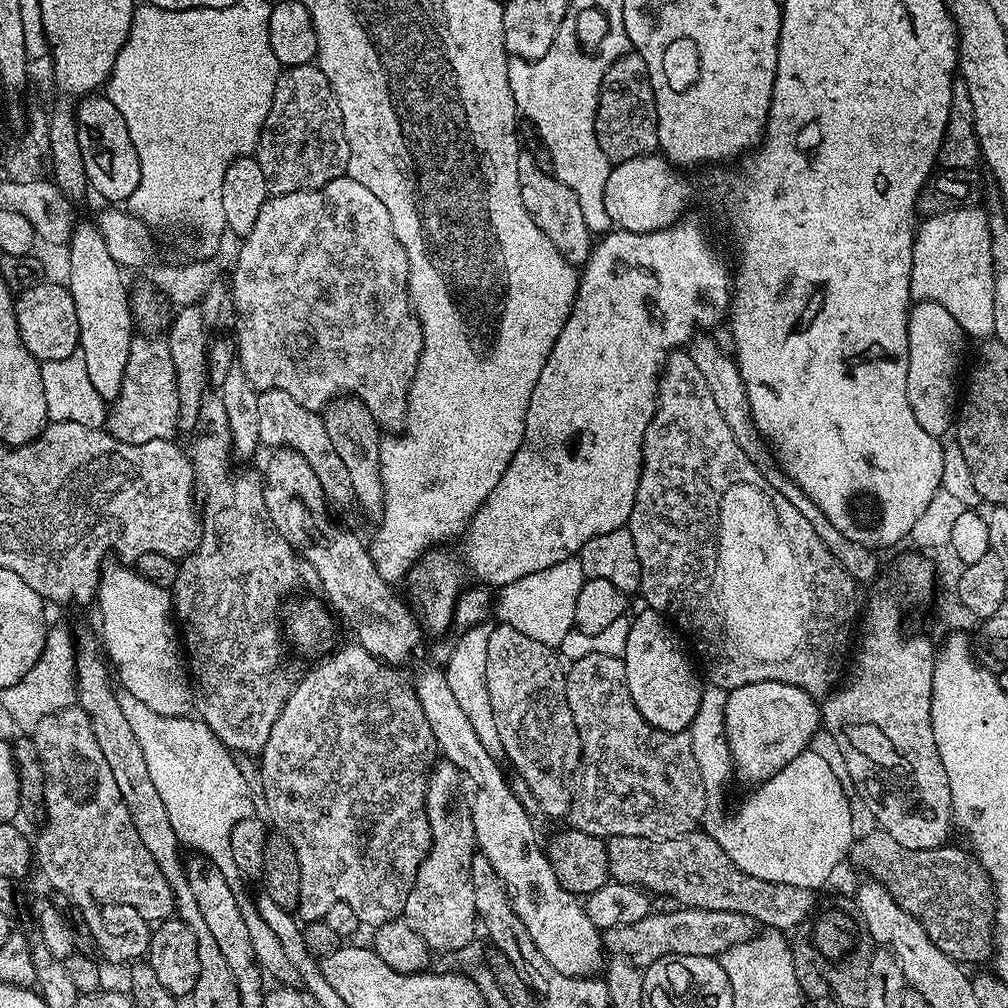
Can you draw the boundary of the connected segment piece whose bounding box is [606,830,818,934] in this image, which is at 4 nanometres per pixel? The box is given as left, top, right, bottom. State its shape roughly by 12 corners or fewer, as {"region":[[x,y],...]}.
{"region":[[704,830],[610,836],[615,883],[785,934],[817,893],[750,878]]}

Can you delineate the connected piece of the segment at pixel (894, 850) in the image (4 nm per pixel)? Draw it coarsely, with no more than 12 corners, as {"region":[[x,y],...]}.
{"region":[[879,828],[851,862],[961,964],[993,957],[995,892],[969,851]]}

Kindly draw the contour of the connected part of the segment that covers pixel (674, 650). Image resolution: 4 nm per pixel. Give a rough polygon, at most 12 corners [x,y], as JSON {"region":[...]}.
{"region":[[633,617],[627,689],[656,729],[683,732],[704,684],[671,621]]}

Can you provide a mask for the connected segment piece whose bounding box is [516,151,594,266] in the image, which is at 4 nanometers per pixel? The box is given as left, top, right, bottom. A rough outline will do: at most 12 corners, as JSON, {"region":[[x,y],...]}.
{"region":[[530,153],[516,157],[522,206],[573,266],[594,233],[578,194]]}

